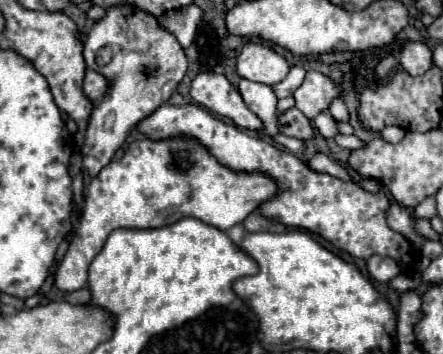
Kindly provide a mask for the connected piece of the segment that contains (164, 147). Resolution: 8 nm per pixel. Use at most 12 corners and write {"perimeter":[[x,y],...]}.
{"perimeter":[[142,139],[86,189],[56,287],[88,285],[114,229],[228,231],[276,183],[196,139]]}

